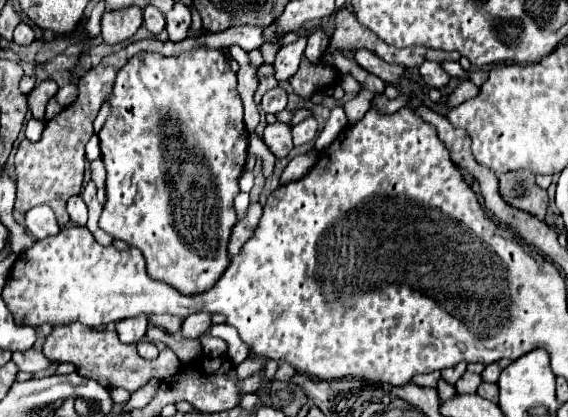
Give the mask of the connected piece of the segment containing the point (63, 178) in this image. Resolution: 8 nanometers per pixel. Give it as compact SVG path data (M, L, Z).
M238 25L238 27L230 27L230 31L222 31L222 33L208 33L204 37L198 39L184 39L178 43L172 43L170 39L162 41L158 37L150 37L150 39L142 39L142 41L134 41L126 47L122 47L118 53L112 53L108 57L102 59L102 63L94 69L90 69L80 81L80 95L76 99L74 105L66 107L60 115L56 115L54 119L46 121L44 131L42 131L42 139L38 143L30 143L28 139L24 139L18 145L16 151L16 187L18 187L18 195L16 195L16 209L26 213L28 209L36 207L36 205L48 205L52 207L52 211L56 213L58 225L64 227L70 219L66 213L66 201L72 195L78 195L82 189L82 179L84 179L84 167L86 167L86 159L84 159L84 145L88 143L88 139L94 135L92 131L92 121L96 119L100 105L104 103L104 99L112 93L112 85L114 79L118 75L118 71L126 65L126 61L130 57L134 57L140 51L156 51L156 53L166 53L166 55L180 55L184 51L196 49L200 43L206 47L230 47L234 43L238 43L244 51L252 51L258 49L264 43L276 43L280 37L284 35L284 31L276 31L274 37L264 39L264 29L262 27L252 27L252 25Z

